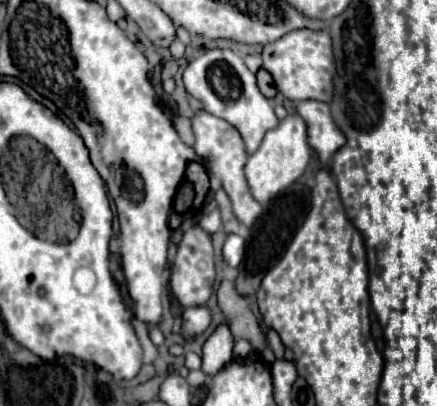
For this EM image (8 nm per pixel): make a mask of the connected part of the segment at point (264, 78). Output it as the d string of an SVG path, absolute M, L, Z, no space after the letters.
M260 68L258 74L256 74L256 78L258 78L258 88L260 88L260 92L262 92L266 98L274 98L274 96L276 96L276 88L274 88L274 84L272 84L272 76L270 76L264 68Z

